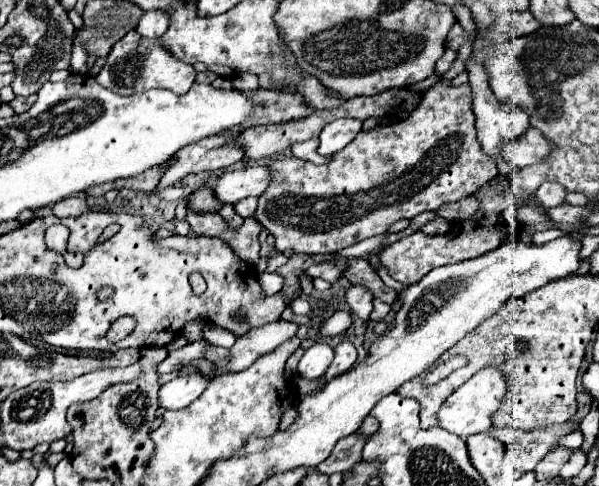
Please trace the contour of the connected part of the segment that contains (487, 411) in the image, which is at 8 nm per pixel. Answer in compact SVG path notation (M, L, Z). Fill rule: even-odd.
M488 366L488 368L478 370L468 382L464 382L442 404L442 410L438 412L440 428L444 428L460 438L468 438L470 434L486 432L492 426L492 416L494 416L494 412L500 410L500 404L502 404L506 392L508 392L508 382L506 382L500 366Z

